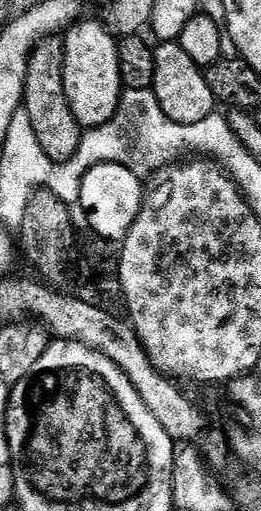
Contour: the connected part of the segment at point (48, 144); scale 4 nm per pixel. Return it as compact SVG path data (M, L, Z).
M52 36L43 41L32 53L29 72L26 73L23 113L30 118L46 155L57 164L69 159L78 149L82 127L71 111L64 87L64 44L59 37Z

